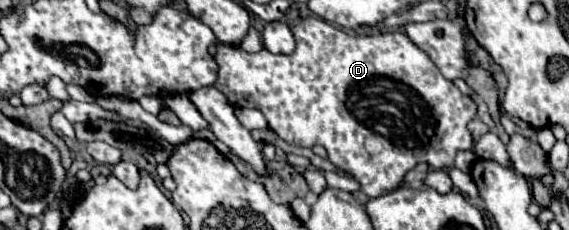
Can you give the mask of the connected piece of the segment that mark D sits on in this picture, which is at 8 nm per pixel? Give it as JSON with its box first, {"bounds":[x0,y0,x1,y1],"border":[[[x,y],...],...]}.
{"bounds":[214,17,476,197],"border":[[[306,17],[300,23],[292,25],[291,29],[294,39],[296,39],[296,49],[290,55],[274,55],[266,47],[262,47],[258,53],[248,53],[244,49],[218,49],[214,55],[214,59],[218,63],[218,79],[216,79],[214,87],[218,91],[222,91],[234,107],[254,107],[254,109],[262,111],[268,121],[268,127],[274,133],[278,133],[286,143],[298,145],[298,147],[310,147],[310,149],[314,145],[322,145],[328,151],[328,159],[334,165],[350,171],[360,183],[364,183],[362,191],[368,197],[378,197],[386,191],[396,189],[402,183],[402,177],[420,161],[428,163],[432,169],[448,169],[454,163],[456,151],[472,149],[474,139],[472,139],[472,133],[466,129],[466,125],[476,117],[474,101],[468,95],[462,95],[460,89],[452,81],[446,81],[446,77],[442,77],[442,73],[438,73],[438,67],[434,65],[434,61],[430,61],[430,57],[426,57],[426,53],[422,53],[422,49],[418,49],[418,45],[414,45],[406,37],[406,33],[394,31],[394,33],[382,33],[382,35],[348,35],[348,33],[340,31],[340,27],[330,25],[328,21],[318,19],[318,17]]]}

